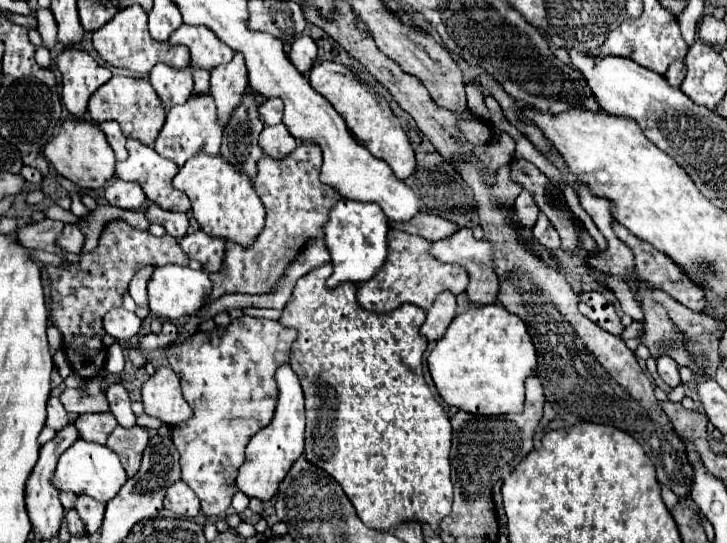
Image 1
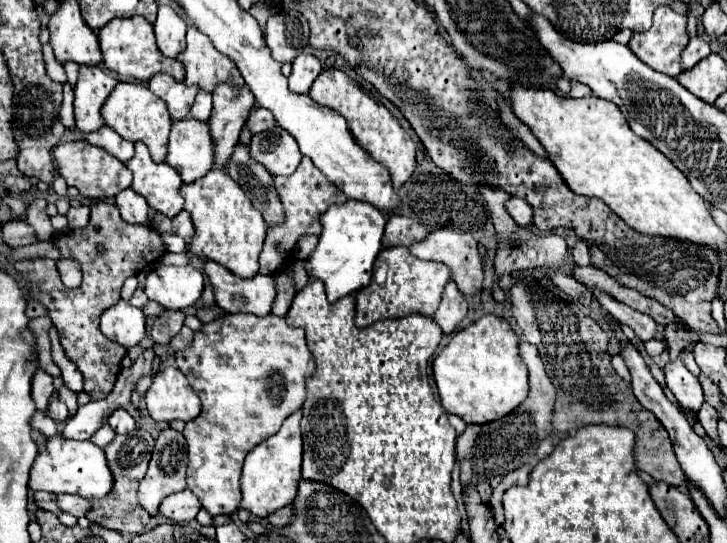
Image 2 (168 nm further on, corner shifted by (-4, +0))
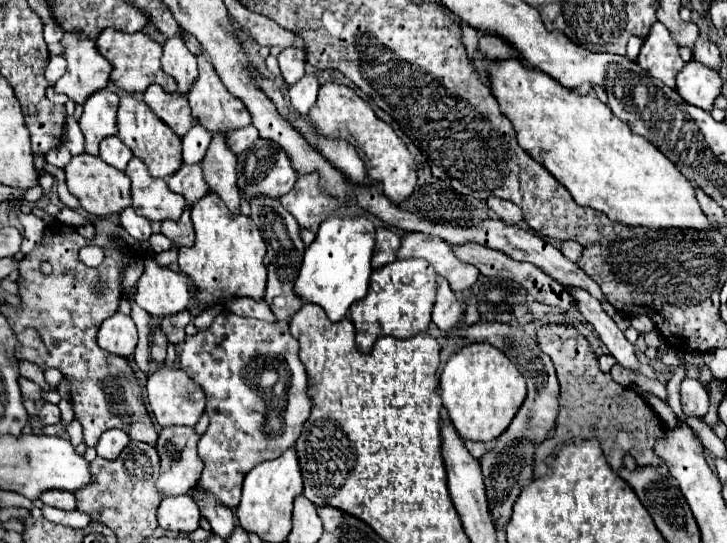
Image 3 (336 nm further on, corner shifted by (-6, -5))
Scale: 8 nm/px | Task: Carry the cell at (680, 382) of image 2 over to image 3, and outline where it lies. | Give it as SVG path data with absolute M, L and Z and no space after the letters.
M684 377L680 385L680 399L682 411L692 417L702 417L708 411L708 393L698 379Z

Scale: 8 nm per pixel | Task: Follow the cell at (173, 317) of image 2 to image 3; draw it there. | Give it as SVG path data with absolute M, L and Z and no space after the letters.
M180 311L180 313L174 313L174 315L166 315L160 323L160 329L164 331L168 343L172 345L178 345L184 341L186 333L184 333L184 327L190 323L190 313L188 311Z

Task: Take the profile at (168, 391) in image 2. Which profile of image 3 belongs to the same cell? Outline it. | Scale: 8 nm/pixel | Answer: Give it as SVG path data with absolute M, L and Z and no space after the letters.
M160 367L156 373L152 373L148 377L146 391L148 391L150 409L152 409L156 421L162 427L172 427L172 425L188 425L188 427L194 427L198 423L198 419L202 417L202 413L204 413L204 405L206 405L204 391L182 369Z

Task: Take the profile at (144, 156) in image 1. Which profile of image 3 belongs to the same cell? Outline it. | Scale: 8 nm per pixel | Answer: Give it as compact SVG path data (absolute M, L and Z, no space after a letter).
M132 157L126 175L132 179L132 207L138 215L144 215L150 221L178 219L186 207L186 199L170 191L166 181L152 177L146 169L146 163L138 157Z

